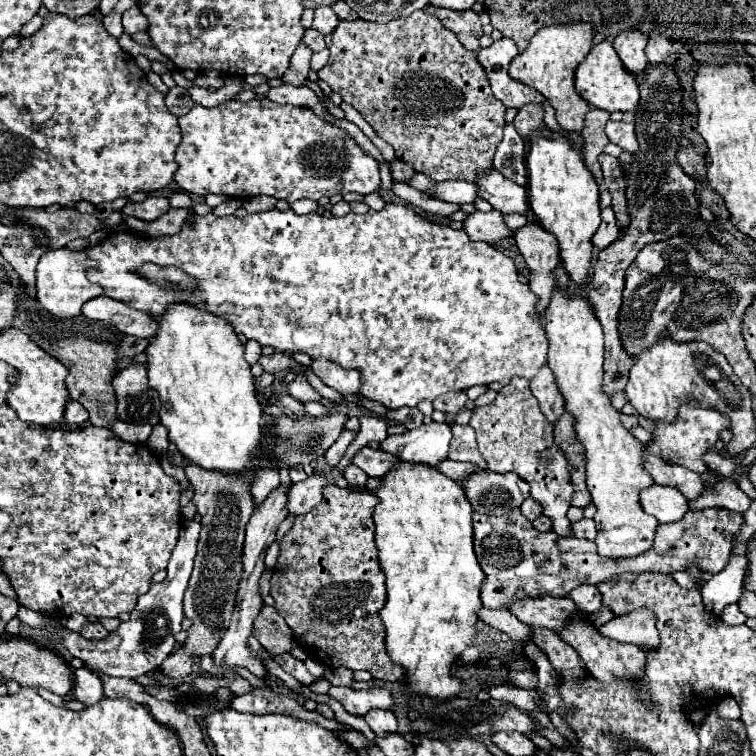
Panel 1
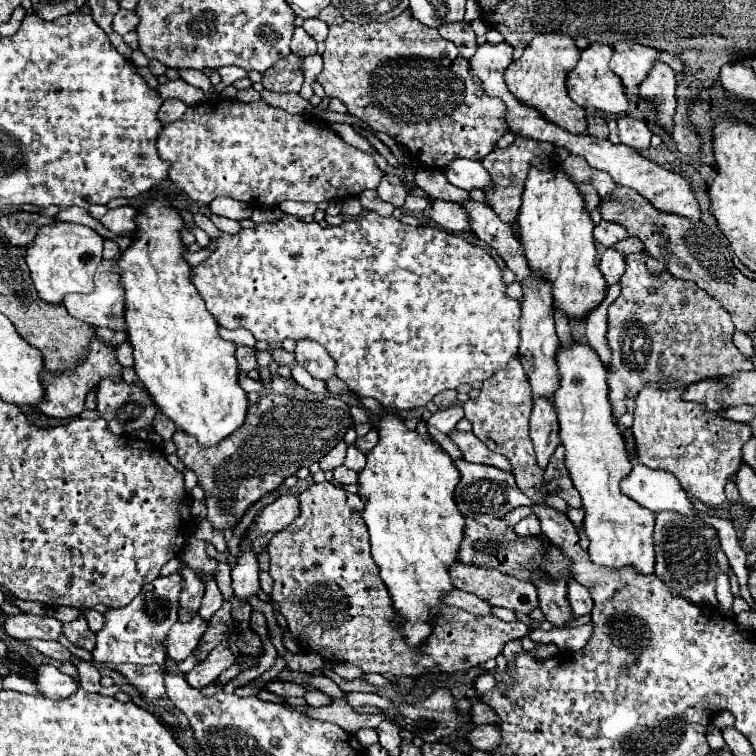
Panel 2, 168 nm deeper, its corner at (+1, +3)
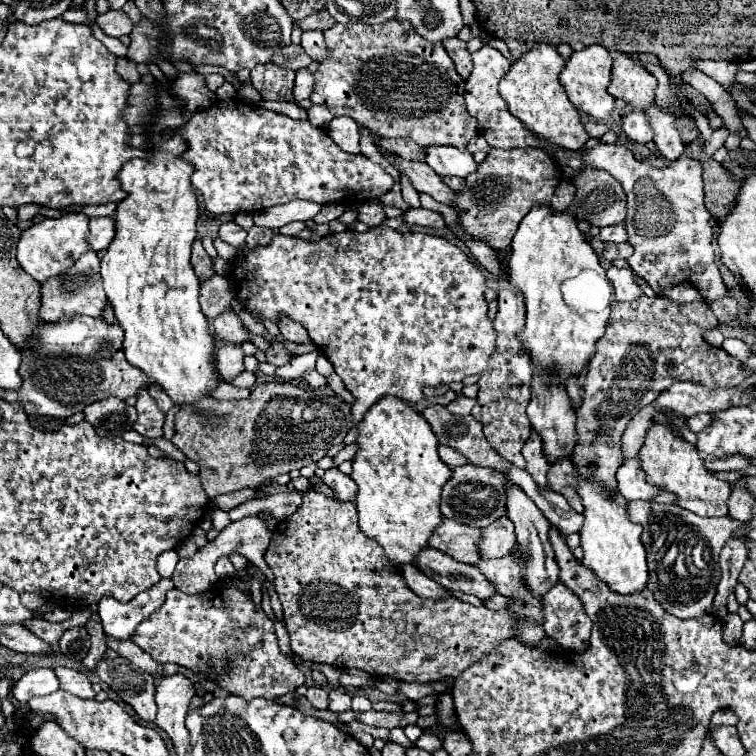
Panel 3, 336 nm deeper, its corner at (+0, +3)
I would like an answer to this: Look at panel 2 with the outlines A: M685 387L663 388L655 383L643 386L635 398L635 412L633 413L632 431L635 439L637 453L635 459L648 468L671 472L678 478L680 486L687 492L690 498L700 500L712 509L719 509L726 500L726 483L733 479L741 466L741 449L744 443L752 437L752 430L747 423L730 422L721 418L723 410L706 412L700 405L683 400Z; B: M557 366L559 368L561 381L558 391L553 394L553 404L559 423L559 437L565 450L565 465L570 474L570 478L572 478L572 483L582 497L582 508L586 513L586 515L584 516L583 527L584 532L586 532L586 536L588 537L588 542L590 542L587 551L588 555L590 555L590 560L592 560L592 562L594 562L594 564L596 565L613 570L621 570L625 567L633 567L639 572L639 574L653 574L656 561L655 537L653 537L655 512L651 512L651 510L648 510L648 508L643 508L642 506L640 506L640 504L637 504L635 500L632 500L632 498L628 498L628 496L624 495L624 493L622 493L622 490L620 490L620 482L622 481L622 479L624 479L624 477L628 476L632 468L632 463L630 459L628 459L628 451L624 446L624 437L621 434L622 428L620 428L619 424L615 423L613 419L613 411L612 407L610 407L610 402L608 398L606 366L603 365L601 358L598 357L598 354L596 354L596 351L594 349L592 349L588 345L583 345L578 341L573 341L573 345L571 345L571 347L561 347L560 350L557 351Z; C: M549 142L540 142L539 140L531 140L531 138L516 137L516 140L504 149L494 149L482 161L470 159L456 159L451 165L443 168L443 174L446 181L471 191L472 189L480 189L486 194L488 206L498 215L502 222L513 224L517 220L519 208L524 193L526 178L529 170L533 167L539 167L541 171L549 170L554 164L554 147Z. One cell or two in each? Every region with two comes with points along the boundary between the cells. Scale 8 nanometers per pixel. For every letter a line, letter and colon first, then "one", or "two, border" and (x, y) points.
A: one
B: one
C: two, border (481, 161), (481, 165), (490, 178), (490, 182), (483, 191)

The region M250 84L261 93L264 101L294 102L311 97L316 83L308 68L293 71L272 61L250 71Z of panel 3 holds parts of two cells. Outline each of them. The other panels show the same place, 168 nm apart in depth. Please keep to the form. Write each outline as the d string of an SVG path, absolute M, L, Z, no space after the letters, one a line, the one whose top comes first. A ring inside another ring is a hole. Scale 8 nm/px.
M272 61L250 71L250 84L261 93L264 101L294 102L296 71L275 65Z
M300 68L296 71L296 78L293 88L294 101L300 101L308 99L313 93L316 80L313 72L310 72L308 68Z

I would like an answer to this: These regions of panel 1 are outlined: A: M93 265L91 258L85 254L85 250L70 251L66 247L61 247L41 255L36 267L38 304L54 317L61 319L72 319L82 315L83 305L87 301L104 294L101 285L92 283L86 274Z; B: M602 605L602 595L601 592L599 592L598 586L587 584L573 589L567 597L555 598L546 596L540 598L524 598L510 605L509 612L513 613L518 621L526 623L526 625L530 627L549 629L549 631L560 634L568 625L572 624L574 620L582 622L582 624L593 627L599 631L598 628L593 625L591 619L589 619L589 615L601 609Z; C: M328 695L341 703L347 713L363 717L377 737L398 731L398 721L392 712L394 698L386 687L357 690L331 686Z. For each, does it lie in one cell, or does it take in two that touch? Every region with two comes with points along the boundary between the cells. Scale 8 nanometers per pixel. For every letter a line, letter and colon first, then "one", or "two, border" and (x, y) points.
A: one
B: two, border (568, 595), (576, 606), (588, 616)
C: two, border (391, 710), (375, 707), (371, 708), (363, 717)

